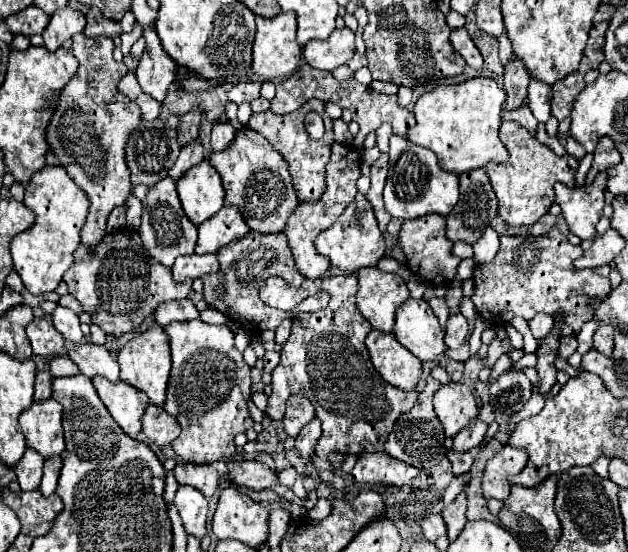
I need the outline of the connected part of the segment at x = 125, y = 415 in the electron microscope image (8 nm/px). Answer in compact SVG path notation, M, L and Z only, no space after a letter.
M94 377L92 383L112 419L122 427L126 435L136 439L142 431L142 415L148 407L148 397L124 381L110 383L104 377Z

